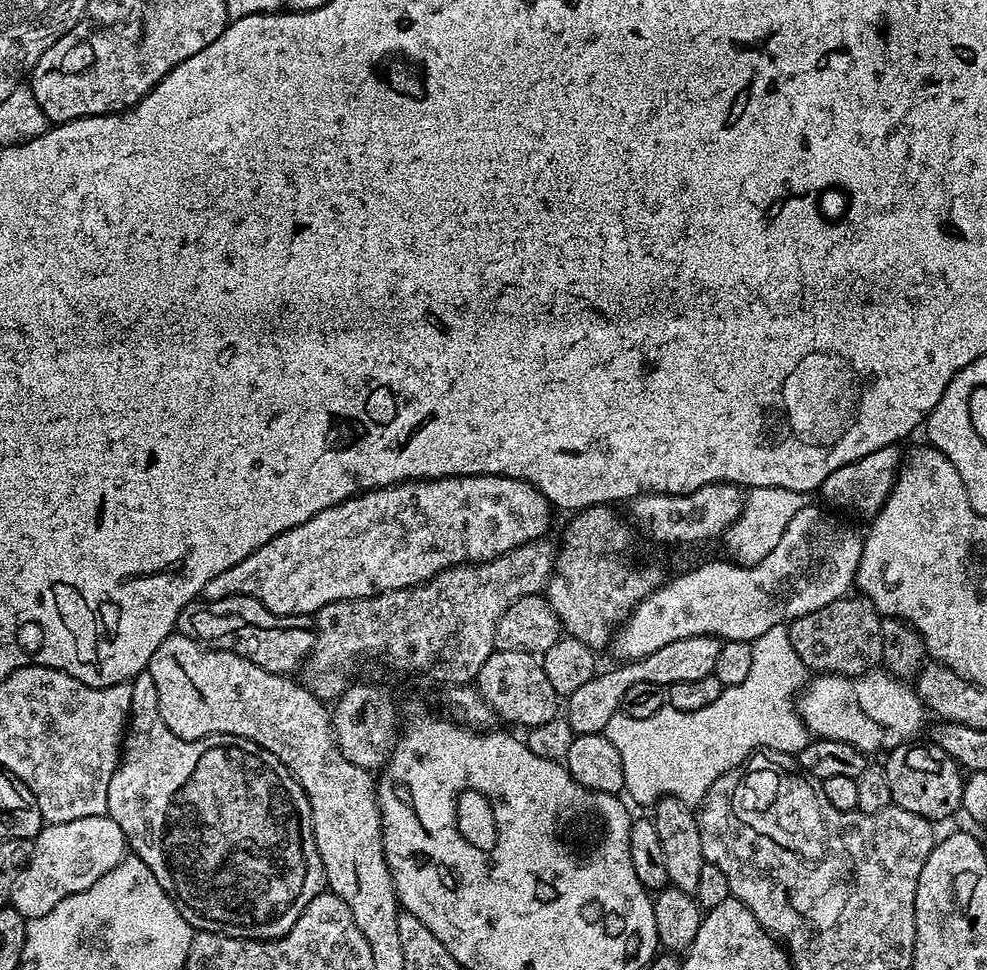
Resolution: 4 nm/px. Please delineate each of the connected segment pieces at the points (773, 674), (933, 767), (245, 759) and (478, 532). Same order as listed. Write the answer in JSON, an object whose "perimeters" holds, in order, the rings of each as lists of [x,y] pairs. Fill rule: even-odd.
{"perimeters":[[[[781,626],[766,631],[766,634],[762,634],[757,640],[753,640],[751,646],[754,658],[750,661],[750,670],[746,673],[746,678],[742,682],[738,682],[738,686],[725,688],[723,694],[716,701],[710,702],[710,706],[704,707],[703,710],[683,712],[682,710],[674,710],[665,706],[658,710],[658,714],[650,714],[650,718],[638,718],[635,720],[621,711],[616,712],[614,718],[610,718],[610,722],[604,728],[602,735],[610,738],[610,742],[614,742],[614,747],[618,750],[619,757],[622,758],[622,778],[624,779],[624,792],[627,795],[632,795],[638,803],[648,804],[648,806],[655,805],[657,800],[666,796],[673,796],[674,799],[681,800],[683,804],[689,806],[699,806],[703,804],[704,796],[710,790],[710,786],[714,786],[714,782],[718,782],[718,778],[722,774],[726,774],[732,768],[739,768],[741,764],[745,763],[751,757],[748,755],[755,748],[773,748],[776,752],[795,754],[806,747],[810,739],[810,733],[804,725],[804,720],[800,717],[796,699],[809,679],[810,673],[808,667],[802,662],[802,658],[798,658],[798,653],[794,650],[794,646],[790,646],[787,627]]],[[[909,742],[887,753],[888,760],[883,761],[886,778],[890,782],[892,803],[910,814],[939,822],[952,818],[963,802],[965,773],[946,750],[931,742]]],[[[145,670],[132,677],[130,683],[130,716],[122,745],[122,759],[114,770],[114,778],[110,778],[107,816],[118,822],[118,826],[122,826],[124,843],[130,849],[131,855],[150,866],[150,874],[158,878],[158,883],[174,902],[178,914],[186,918],[193,930],[217,932],[239,940],[277,940],[278,937],[284,936],[290,930],[290,926],[298,922],[302,910],[306,910],[306,906],[310,906],[317,894],[326,888],[322,858],[318,854],[318,846],[312,833],[310,802],[302,790],[300,781],[292,777],[290,770],[286,770],[284,763],[274,758],[270,750],[241,736],[207,736],[201,740],[178,738],[169,730],[166,722],[162,722],[158,710],[158,690],[154,690],[154,678],[150,678],[150,674]]],[[[447,476],[437,480],[404,480],[401,484],[391,484],[385,488],[371,488],[368,492],[359,492],[357,496],[350,497],[349,500],[338,506],[322,510],[322,514],[314,514],[314,518],[310,518],[310,522],[302,522],[302,526],[294,526],[290,530],[278,534],[278,538],[274,538],[270,542],[266,542],[266,546],[254,550],[254,554],[242,558],[242,562],[238,562],[238,566],[230,566],[230,570],[218,574],[218,578],[210,578],[210,582],[206,582],[202,596],[205,600],[217,600],[227,596],[249,596],[258,602],[262,602],[262,606],[266,606],[266,610],[270,610],[279,616],[312,616],[322,606],[326,606],[330,602],[377,596],[380,592],[409,588],[415,584],[427,584],[430,578],[434,578],[439,572],[447,568],[498,558],[526,542],[541,539],[547,533],[544,531],[547,530],[552,515],[554,515],[554,509],[545,496],[534,486],[530,486],[518,478]]]]}

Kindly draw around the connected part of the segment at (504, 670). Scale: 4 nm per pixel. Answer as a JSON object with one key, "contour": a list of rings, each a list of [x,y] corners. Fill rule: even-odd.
{"contour":[[[502,650],[490,654],[478,670],[474,687],[482,699],[492,707],[501,721],[521,724],[524,730],[542,726],[542,722],[557,719],[562,712],[562,698],[550,686],[543,663],[533,653],[522,650]]]}

